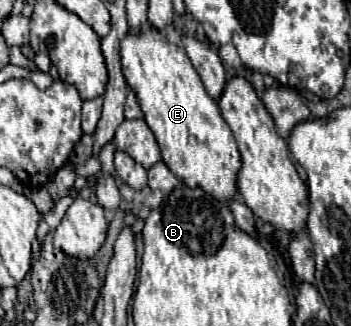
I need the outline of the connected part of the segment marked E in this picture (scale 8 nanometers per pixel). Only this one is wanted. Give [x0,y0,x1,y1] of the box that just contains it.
[120,25,240,201]

